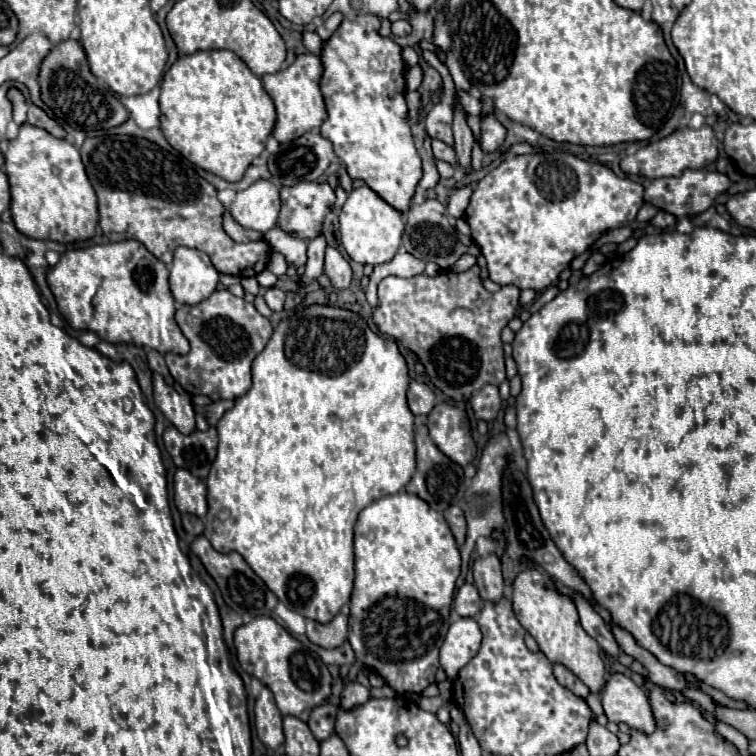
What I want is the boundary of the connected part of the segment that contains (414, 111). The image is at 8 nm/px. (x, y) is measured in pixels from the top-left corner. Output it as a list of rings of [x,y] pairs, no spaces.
[[[406,93],[405,99],[407,99],[407,105],[409,105],[409,115],[411,115],[411,121],[413,125],[419,121],[419,93]]]

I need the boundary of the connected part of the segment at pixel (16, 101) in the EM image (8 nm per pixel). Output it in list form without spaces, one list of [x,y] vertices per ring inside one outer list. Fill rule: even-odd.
[[[9,91],[9,99],[13,101],[13,121],[17,125],[25,125],[27,121],[27,103],[25,103],[25,97],[19,93],[19,91]]]

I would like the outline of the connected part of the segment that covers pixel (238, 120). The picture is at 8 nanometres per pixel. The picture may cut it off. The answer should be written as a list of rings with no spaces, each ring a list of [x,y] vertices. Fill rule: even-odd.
[[[227,49],[179,57],[163,77],[159,105],[161,131],[169,145],[225,181],[241,181],[251,161],[265,151],[263,143],[275,127],[275,105],[261,79]]]

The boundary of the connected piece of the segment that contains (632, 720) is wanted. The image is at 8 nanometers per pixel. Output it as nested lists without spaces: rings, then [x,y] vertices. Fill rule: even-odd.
[[[621,673],[607,679],[605,689],[601,691],[601,703],[607,719],[613,723],[627,723],[631,729],[645,735],[657,729],[649,697],[639,685]]]

